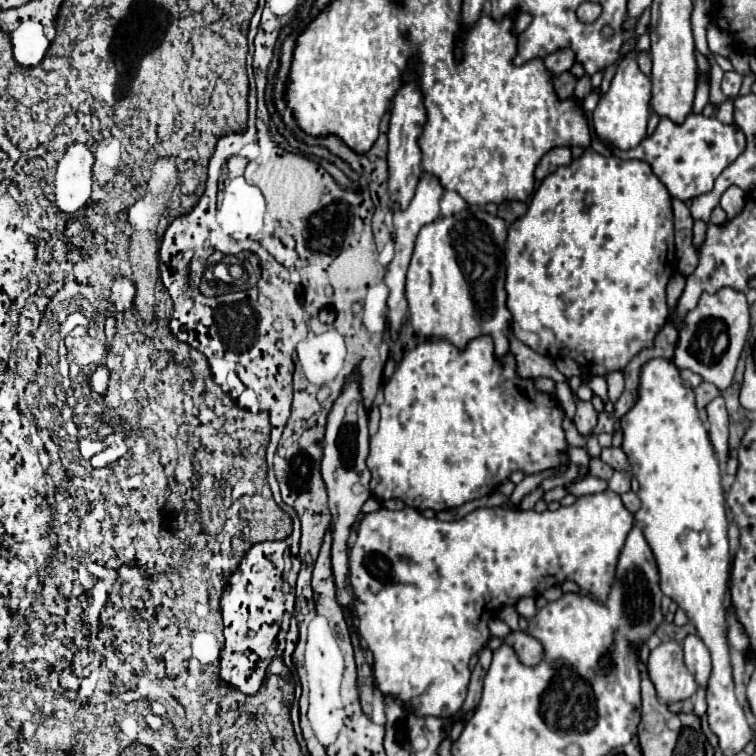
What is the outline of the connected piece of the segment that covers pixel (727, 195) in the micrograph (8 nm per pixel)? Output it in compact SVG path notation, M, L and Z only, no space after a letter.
M729 187L721 197L721 207L727 213L727 219L733 219L733 215L739 215L745 205L745 193L739 187Z

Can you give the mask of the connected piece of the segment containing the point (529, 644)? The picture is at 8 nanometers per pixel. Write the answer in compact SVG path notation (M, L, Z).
M511 631L503 639L503 643L511 645L517 651L517 655L519 655L523 665L537 665L539 659L541 659L541 645L539 645L539 641L533 639L531 635L523 633L523 631Z

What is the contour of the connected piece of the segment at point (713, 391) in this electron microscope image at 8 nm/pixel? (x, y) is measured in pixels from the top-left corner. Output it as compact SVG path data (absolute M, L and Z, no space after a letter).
M701 383L697 389L695 389L695 399L697 399L697 409L703 409L709 401L713 401L715 397L719 395L717 387L713 387L711 383Z

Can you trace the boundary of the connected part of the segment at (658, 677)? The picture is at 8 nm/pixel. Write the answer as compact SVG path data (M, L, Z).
M667 641L655 647L649 655L649 677L657 689L657 697L663 699L665 703L675 703L675 701L685 701L697 691L697 683L693 675L687 671L683 663L683 647L677 641Z

